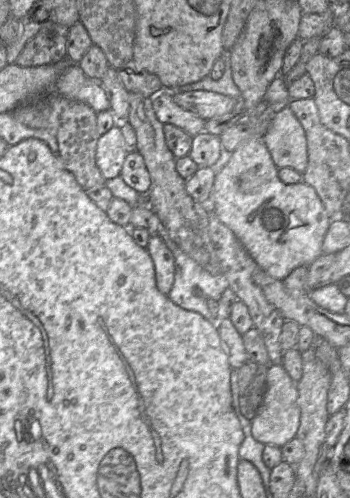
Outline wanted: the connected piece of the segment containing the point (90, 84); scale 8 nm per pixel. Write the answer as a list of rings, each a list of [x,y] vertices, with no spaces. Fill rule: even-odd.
[[[70,63],[55,83],[55,92],[90,106],[96,113],[110,110],[100,82],[85,75],[77,63]]]

